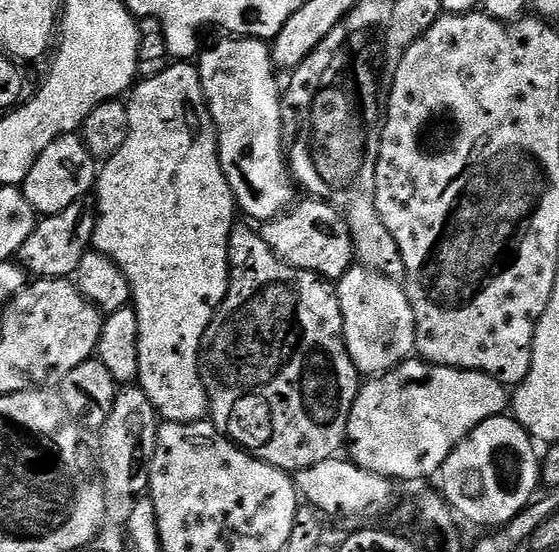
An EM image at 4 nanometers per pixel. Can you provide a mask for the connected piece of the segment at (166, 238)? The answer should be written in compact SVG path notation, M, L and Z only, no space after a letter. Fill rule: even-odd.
M177 60L168 66L163 72L159 72L159 76L151 76L150 78L142 78L132 87L131 93L127 98L127 140L123 140L123 148L119 148L119 152L115 152L115 156L104 159L103 165L100 167L97 175L97 185L95 187L95 228L93 229L93 245L92 249L99 254L107 255L114 264L123 272L123 276L127 278L127 284L131 291L131 305L133 311L137 314L139 322L139 370L137 372L137 382L139 388L147 396L147 400L151 400L154 410L166 422L200 422L209 414L209 397L205 391L205 386L201 382L201 373L197 367L197 358L201 354L201 341L207 332L207 328L211 324L211 320L215 316L215 312L221 307L221 301L227 296L229 291L229 234L232 232L235 219L233 219L233 210L235 214L235 203L233 201L233 193L227 184L227 176L221 167L221 158L217 154L217 129L213 127L213 118L209 114L209 106L205 103L205 93L203 92L203 84L201 83L201 72L196 65L190 64L185 60Z

